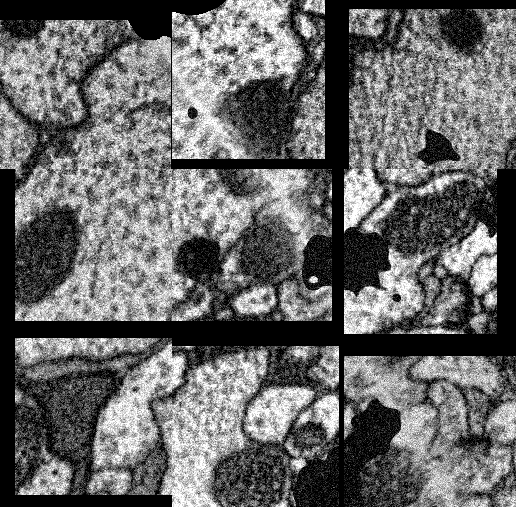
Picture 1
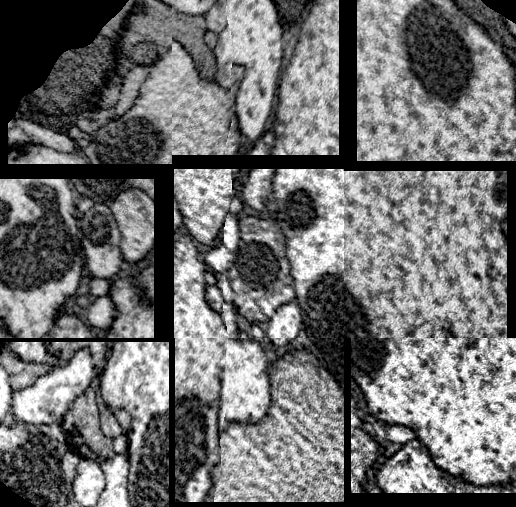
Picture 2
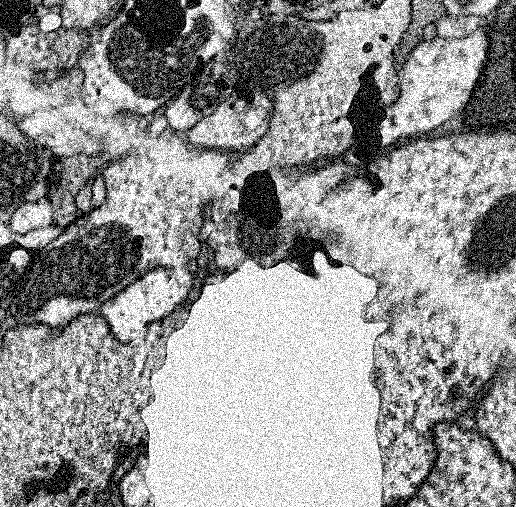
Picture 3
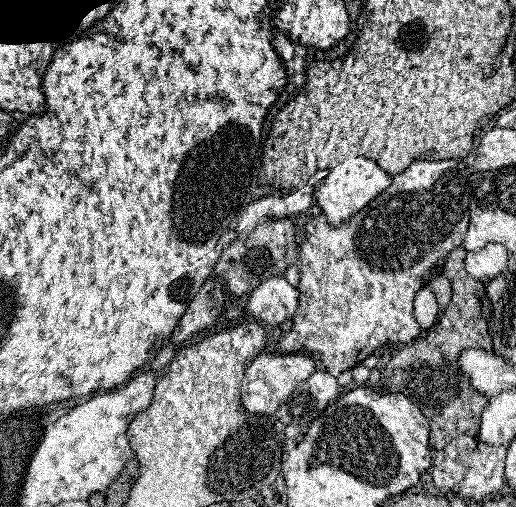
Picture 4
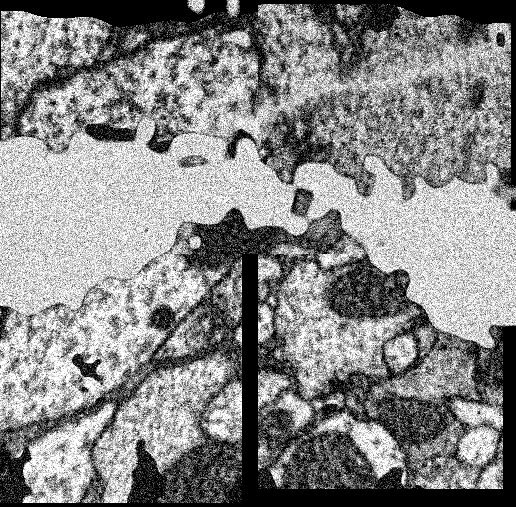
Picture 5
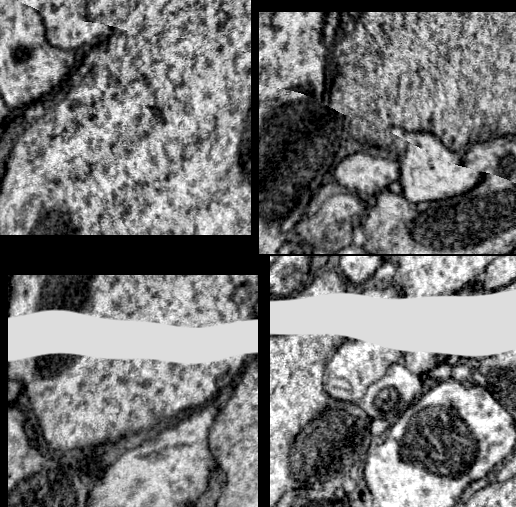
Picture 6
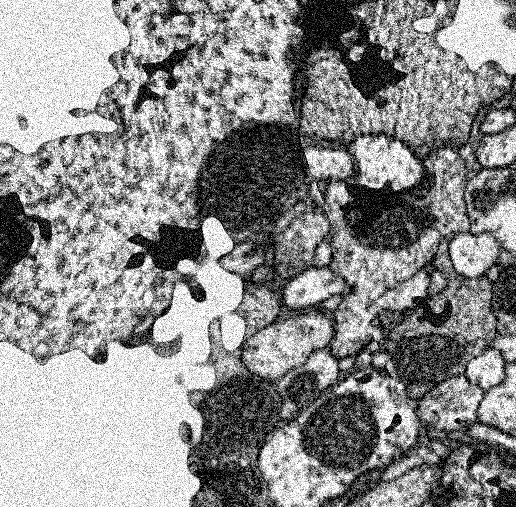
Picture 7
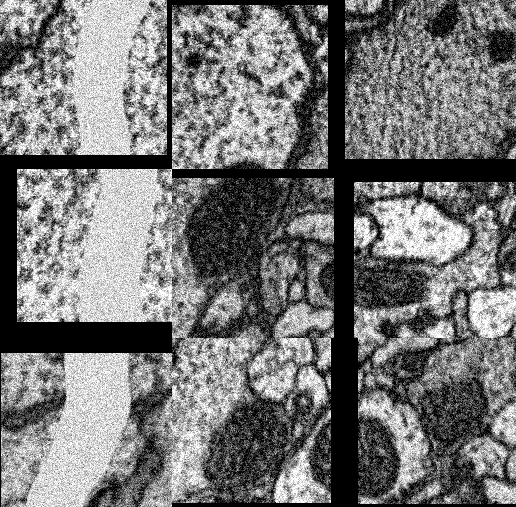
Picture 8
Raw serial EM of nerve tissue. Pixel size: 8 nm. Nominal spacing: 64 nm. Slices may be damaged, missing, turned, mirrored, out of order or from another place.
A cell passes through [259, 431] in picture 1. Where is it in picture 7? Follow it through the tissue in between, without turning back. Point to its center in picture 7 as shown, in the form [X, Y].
[286, 346]

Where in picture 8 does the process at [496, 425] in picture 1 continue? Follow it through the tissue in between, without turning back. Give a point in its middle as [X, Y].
[511, 426]

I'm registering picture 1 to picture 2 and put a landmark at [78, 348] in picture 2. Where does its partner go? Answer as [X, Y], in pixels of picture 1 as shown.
[423, 378]

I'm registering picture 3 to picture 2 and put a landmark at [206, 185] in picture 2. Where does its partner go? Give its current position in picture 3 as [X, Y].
[319, 125]

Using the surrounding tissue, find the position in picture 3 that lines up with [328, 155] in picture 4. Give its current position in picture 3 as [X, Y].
[146, 340]

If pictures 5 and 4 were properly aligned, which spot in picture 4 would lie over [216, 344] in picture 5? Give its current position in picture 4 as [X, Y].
[237, 313]

